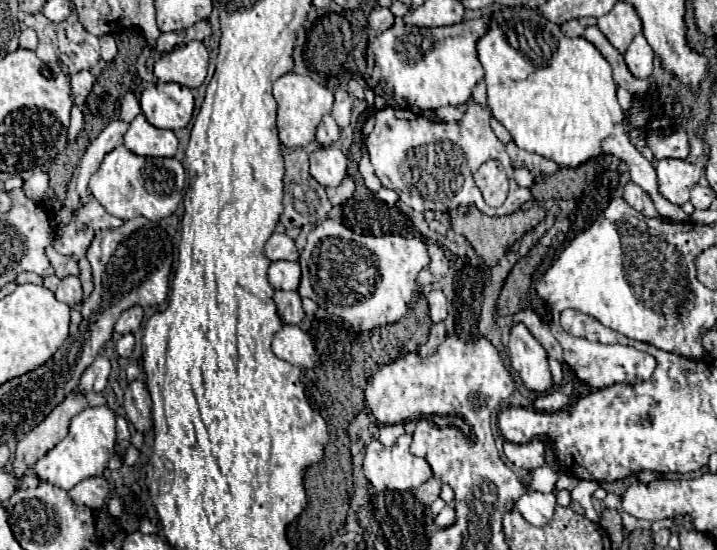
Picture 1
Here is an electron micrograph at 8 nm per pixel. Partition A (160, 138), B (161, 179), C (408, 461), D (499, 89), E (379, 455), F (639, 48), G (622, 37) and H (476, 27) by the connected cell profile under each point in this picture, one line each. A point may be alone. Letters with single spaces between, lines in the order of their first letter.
A
B
C E
D
F
G
H

